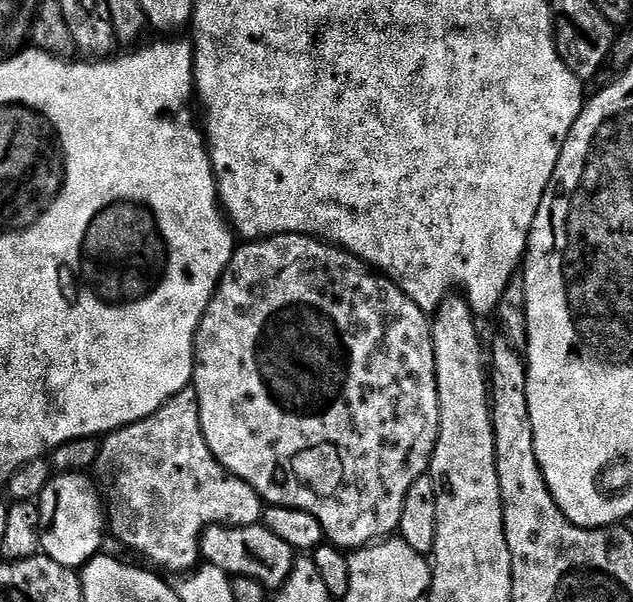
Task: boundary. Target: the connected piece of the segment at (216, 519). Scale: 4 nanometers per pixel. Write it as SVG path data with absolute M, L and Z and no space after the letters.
M191 387L175 393L149 417L107 434L100 441L94 473L106 502L106 521L111 532L129 550L137 549L168 569L188 571L201 560L200 536L208 526L215 523L256 523L263 518L266 508L254 487L223 469L218 459L214 459L202 435L200 408L196 402L196 391Z

